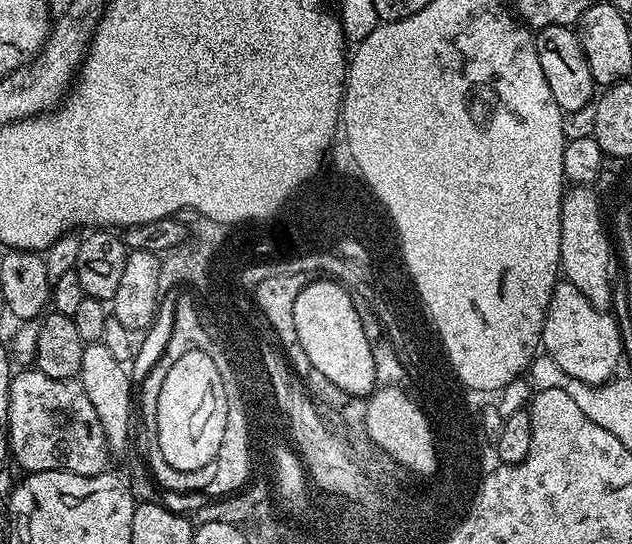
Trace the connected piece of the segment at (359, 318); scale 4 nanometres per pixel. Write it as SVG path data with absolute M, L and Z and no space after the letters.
M317 278L317 281L306 283L299 298L295 300L295 334L299 334L299 342L303 342L303 350L307 350L307 358L320 370L325 380L335 382L341 390L351 398L368 397L376 386L376 368L372 357L372 346L367 340L362 313L357 313L353 300L348 296L346 285L332 278Z

